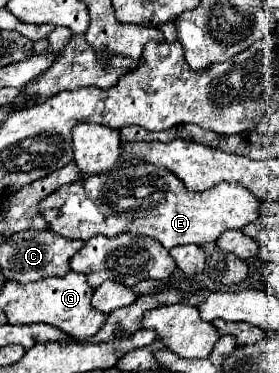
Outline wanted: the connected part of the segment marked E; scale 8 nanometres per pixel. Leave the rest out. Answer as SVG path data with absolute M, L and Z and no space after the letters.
M121 163L105 175L85 175L73 185L63 185L45 201L41 211L51 231L65 239L87 241L95 235L115 237L119 233L145 235L161 241L165 249L177 245L215 243L223 231L241 229L261 215L261 199L239 183L219 183L217 187L195 193L185 189L165 167L151 163Z

